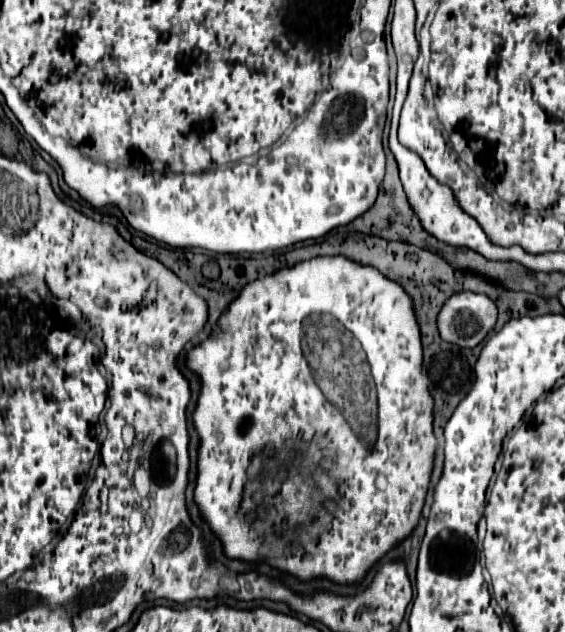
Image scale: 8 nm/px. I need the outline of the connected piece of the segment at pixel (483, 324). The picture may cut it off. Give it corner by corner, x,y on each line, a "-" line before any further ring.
458,292
438,314
440,336
462,348
478,346
498,320
498,308
486,294

